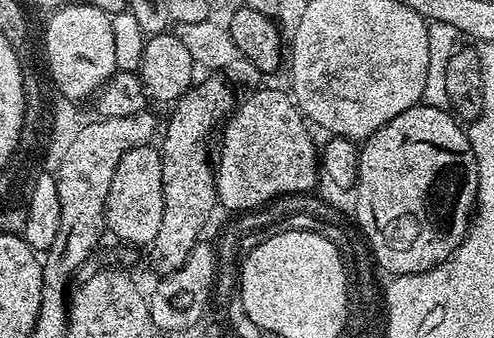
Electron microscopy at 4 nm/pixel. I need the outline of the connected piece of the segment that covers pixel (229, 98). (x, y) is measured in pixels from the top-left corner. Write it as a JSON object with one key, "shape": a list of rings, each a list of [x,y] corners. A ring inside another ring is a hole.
{"shape":[[[222,75],[207,77],[203,82],[194,83],[177,99],[165,130],[161,132],[159,157],[162,158],[162,200],[165,205],[157,238],[151,245],[159,248],[159,256],[167,256],[167,252],[183,252],[183,257],[187,258],[194,246],[191,240],[200,241],[201,230],[218,203],[214,167],[205,152],[205,144],[211,132],[216,131],[234,109],[234,89]],[[175,244],[183,244],[183,248],[175,248]]]}

